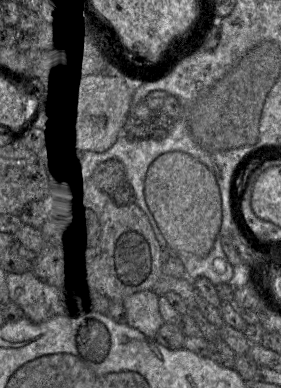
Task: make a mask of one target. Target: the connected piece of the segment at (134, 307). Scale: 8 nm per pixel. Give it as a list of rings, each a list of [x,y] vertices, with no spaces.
[[[142,291],[125,298],[126,324],[149,338],[155,338],[165,324],[159,310],[159,297],[153,291]]]

